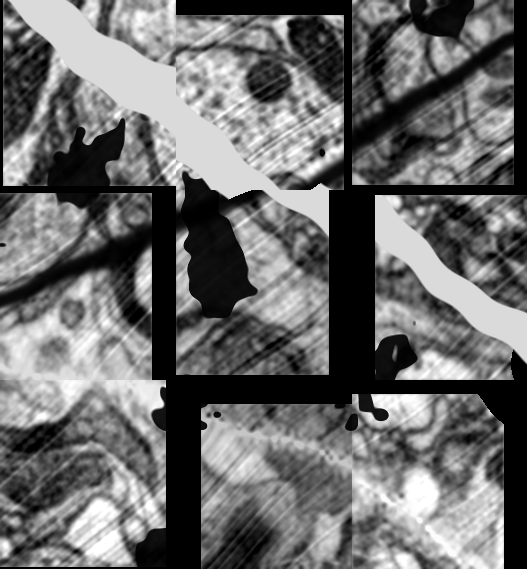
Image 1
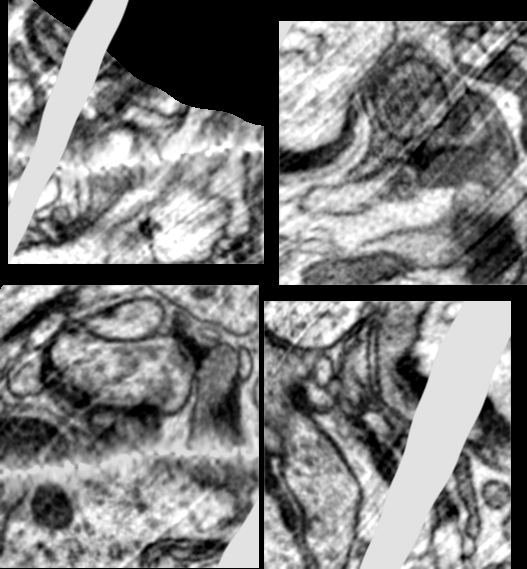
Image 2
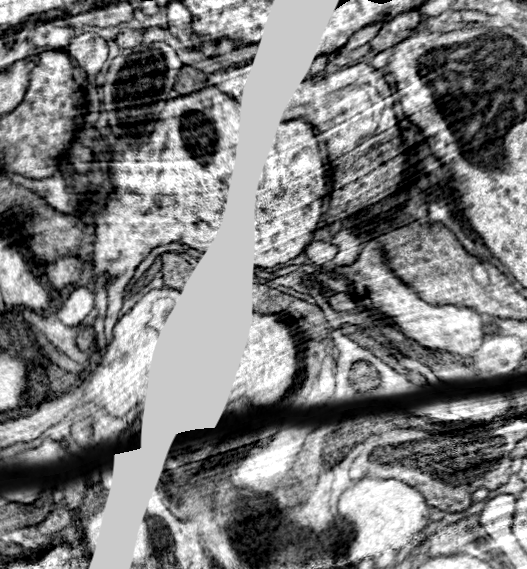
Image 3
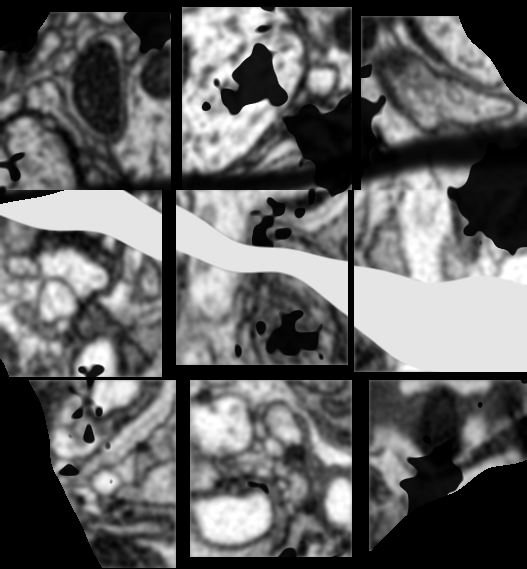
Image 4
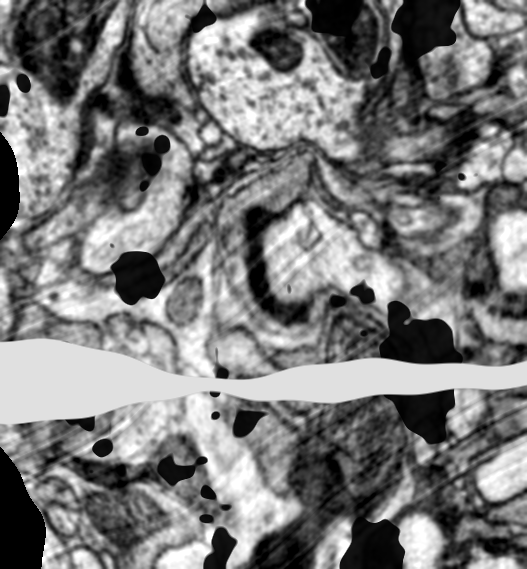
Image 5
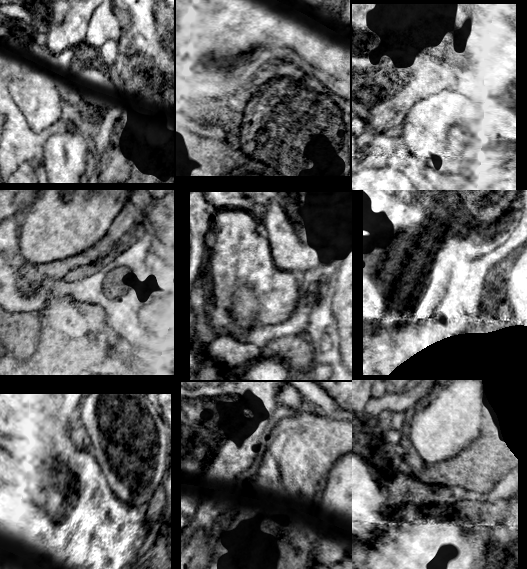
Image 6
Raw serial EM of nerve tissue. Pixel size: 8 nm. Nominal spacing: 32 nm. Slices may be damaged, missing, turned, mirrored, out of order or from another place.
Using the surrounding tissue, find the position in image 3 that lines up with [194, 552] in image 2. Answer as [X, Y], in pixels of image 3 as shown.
[147, 275]

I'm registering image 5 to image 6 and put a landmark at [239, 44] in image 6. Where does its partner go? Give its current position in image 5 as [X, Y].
[300, 284]

